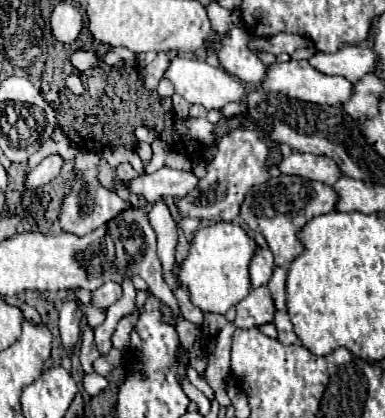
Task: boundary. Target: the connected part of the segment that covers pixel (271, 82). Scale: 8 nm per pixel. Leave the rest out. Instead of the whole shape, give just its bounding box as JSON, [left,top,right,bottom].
[262,61,352,105]

